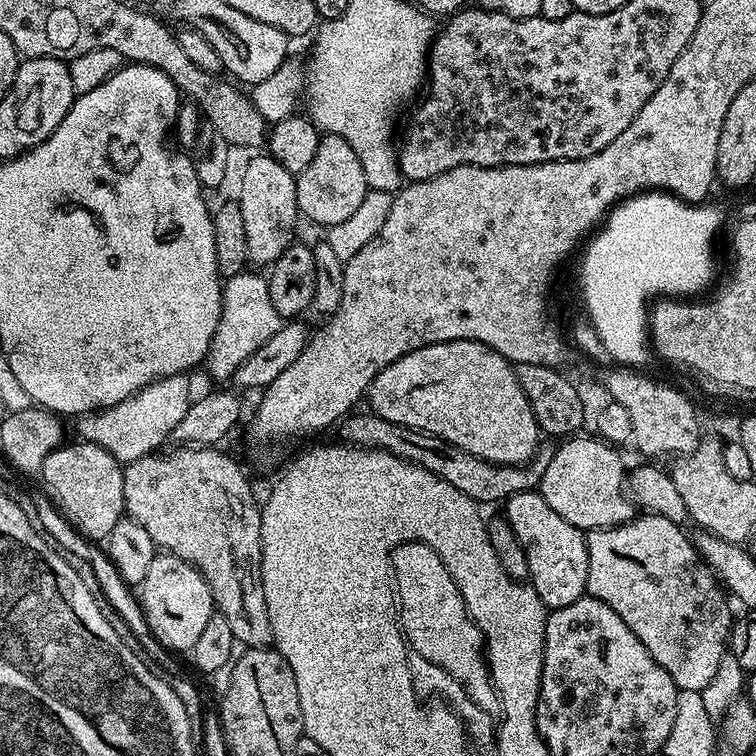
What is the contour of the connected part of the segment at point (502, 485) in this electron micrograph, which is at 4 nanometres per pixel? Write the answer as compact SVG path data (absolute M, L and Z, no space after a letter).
M371 410L363 411L357 411L343 421L343 439L349 445L357 448L377 448L394 454L414 466L422 466L422 470L430 470L430 474L434 474L442 482L450 482L454 490L462 490L466 498L475 500L481 506L496 503L499 505L514 494L539 489L542 474L546 474L546 466L550 466L553 454L551 447L541 447L526 464L491 464L428 432L419 432L410 426L398 426L394 422L386 422L386 418L376 415Z

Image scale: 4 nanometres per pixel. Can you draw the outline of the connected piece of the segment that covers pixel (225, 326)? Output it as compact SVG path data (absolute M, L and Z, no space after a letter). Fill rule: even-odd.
M252 270L239 272L225 279L221 287L222 310L219 311L218 325L214 330L208 352L205 356L205 369L216 380L229 381L241 362L258 350L264 342L276 334L284 323L270 299L267 279L252 273Z

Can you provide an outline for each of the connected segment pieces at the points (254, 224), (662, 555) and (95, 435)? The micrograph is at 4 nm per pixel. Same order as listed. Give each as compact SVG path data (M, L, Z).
M253 155L243 180L239 198L242 219L246 229L246 250L253 265L272 263L294 242L298 209L296 206L296 176L273 156Z
M651 514L613 528L591 529L586 536L587 595L606 602L638 634L638 642L670 674L677 689L703 692L729 647L734 615L725 589L684 531L670 518Z
M187 375L167 376L147 384L130 398L109 408L87 413L75 421L79 439L86 444L102 446L106 454L114 454L120 465L129 464L143 456L151 456L171 437L174 426L182 422L190 403Z

